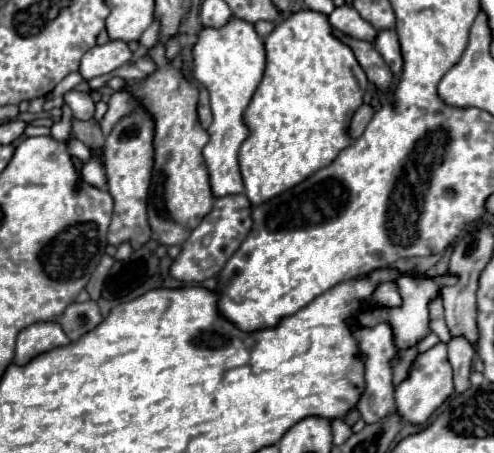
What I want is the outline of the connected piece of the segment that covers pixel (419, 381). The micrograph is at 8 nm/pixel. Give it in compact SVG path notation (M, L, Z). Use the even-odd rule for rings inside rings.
M440 342L434 348L430 348L428 352L418 354L410 376L400 386L396 386L396 410L398 410L398 414L402 414L402 422L424 424L446 402L446 398L452 392L454 392L452 366L448 362L446 344Z

